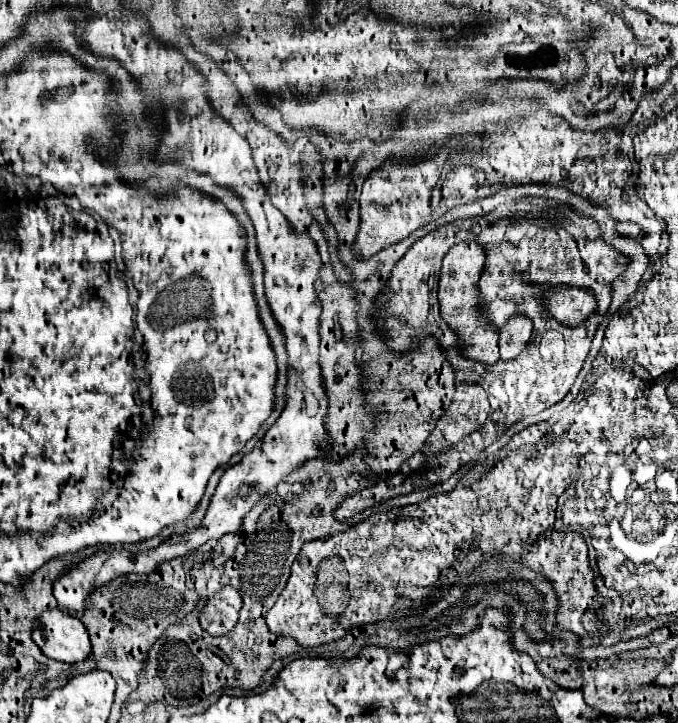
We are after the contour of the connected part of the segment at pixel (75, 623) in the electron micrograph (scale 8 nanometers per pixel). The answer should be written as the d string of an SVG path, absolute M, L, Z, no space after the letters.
M50 609L40 615L40 629L32 633L42 653L62 663L80 663L90 657L92 645L84 625L62 609Z

